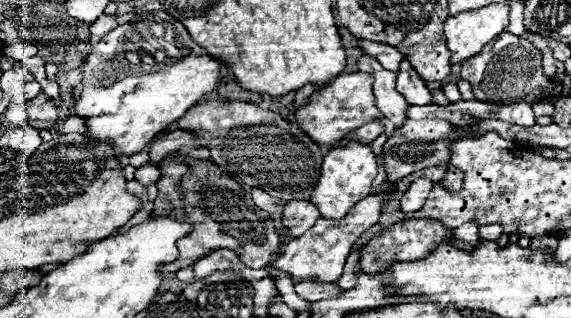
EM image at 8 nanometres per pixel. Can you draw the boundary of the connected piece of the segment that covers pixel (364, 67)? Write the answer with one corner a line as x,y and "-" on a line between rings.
362,55
360,61
358,61
358,67
360,67
360,71
364,71
364,73
368,73
368,75
374,77
376,105
384,113
384,117
388,117
388,121
392,121
396,125
396,129
400,129
404,125
404,121
408,119
406,111
408,111
410,105
408,105
408,101
394,87
396,73
384,69
370,55

